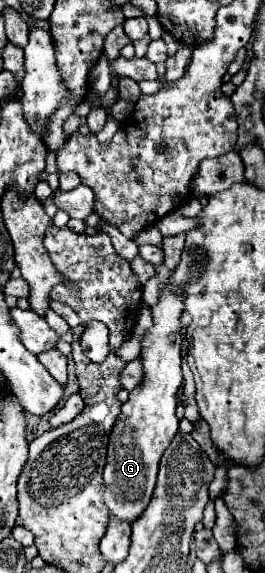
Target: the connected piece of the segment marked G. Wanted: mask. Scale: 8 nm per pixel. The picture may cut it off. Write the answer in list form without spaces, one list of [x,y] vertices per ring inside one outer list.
[[[167,282],[163,294],[159,294],[157,306],[151,308],[153,312],[153,328],[143,340],[141,362],[145,370],[143,382],[129,394],[129,400],[121,406],[121,416],[117,418],[107,448],[107,464],[103,472],[103,486],[105,486],[105,506],[109,512],[133,524],[141,512],[145,512],[147,504],[151,502],[155,482],[157,482],[157,468],[165,448],[171,444],[175,432],[179,430],[179,420],[175,416],[175,392],[179,390],[183,376],[181,376],[181,324],[179,316],[183,312],[181,292]]]

